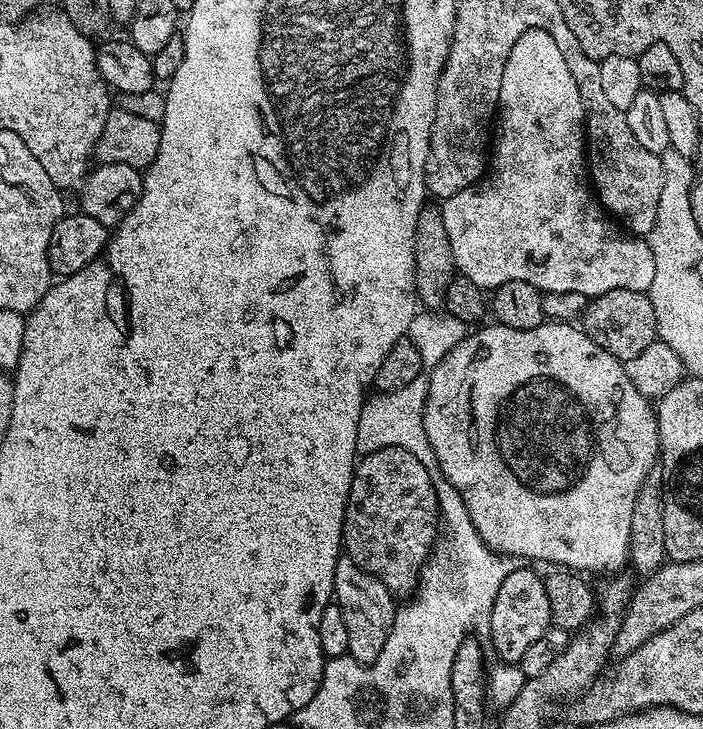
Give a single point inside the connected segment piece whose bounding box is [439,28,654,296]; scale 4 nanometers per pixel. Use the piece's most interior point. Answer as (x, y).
(533, 217)

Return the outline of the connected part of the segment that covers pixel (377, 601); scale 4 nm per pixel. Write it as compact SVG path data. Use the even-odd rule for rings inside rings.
M344 554L341 555L334 570L334 603L342 610L342 618L346 618L346 630L350 634L348 655L354 657L360 664L373 664L378 658L378 654L382 654L382 646L386 646L386 638L390 634L392 623L396 617L398 604L394 599L394 594L378 577L362 570L362 566L358 566L358 562L354 562L347 554Z

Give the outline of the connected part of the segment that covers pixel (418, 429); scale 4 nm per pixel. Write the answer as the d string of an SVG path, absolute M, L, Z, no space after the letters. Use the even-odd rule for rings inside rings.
M423 375L414 378L401 388L395 388L393 392L383 393L381 400L365 399L362 410L358 414L358 438L356 439L356 451L360 454L377 452L383 448L401 448L410 450L422 466L431 469L436 462L436 455L432 453L432 447L424 429L424 407L428 397L428 382Z

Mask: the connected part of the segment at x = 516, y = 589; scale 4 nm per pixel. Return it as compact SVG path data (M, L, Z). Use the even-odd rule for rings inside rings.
M518 566L513 572L506 574L506 582L498 586L498 598L494 598L494 606L486 621L486 629L492 635L492 648L505 664L519 665L527 648L533 642L538 642L538 638L542 638L548 628L553 627L544 576L524 567L528 566Z

